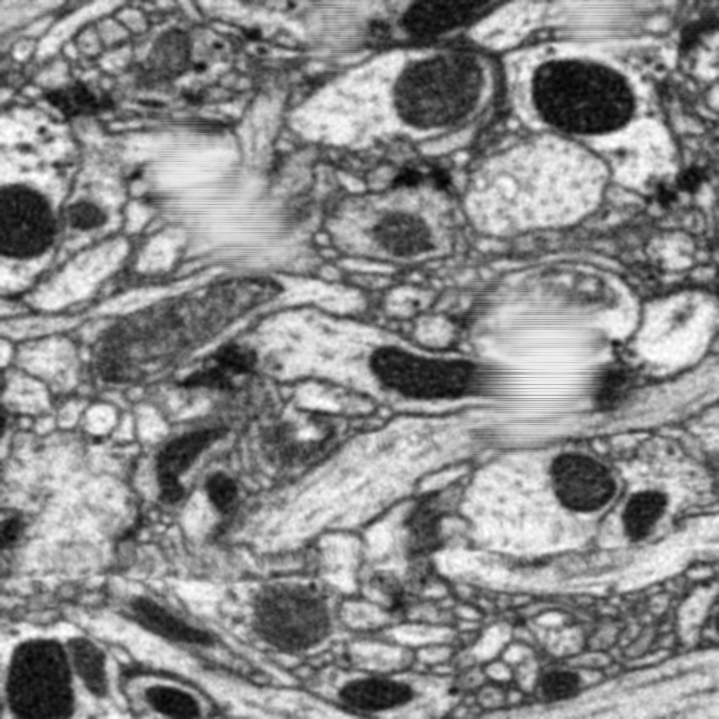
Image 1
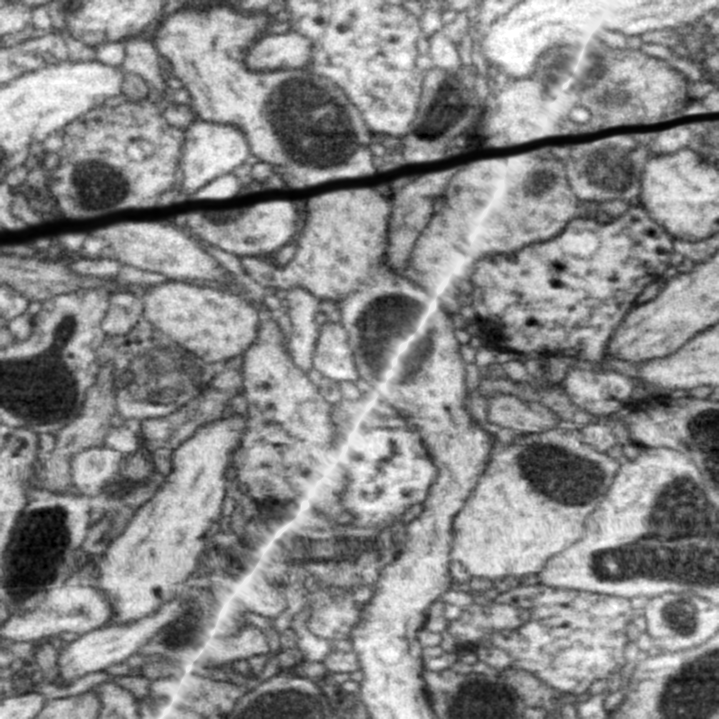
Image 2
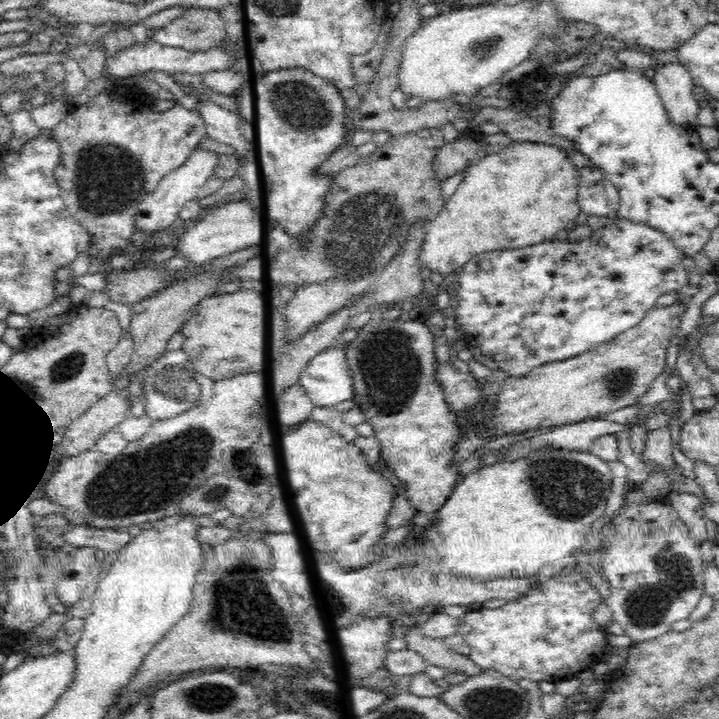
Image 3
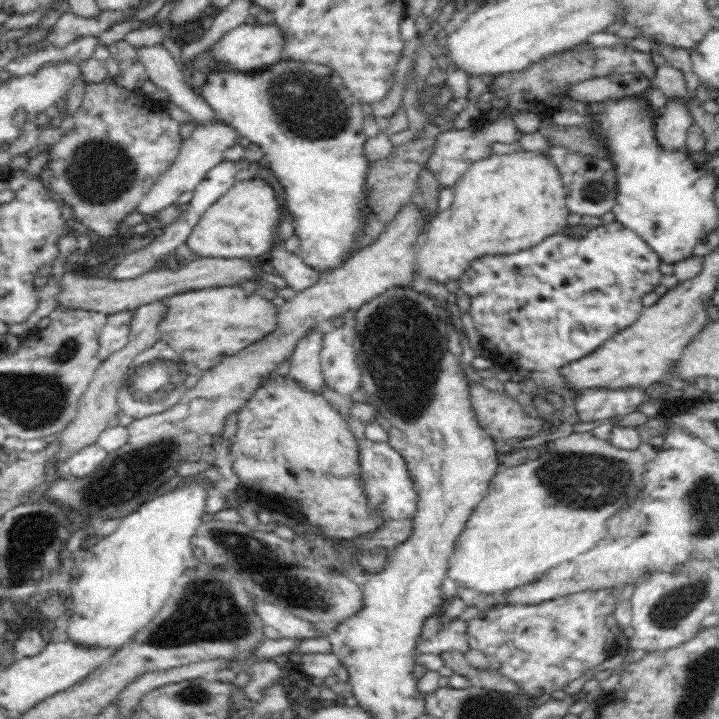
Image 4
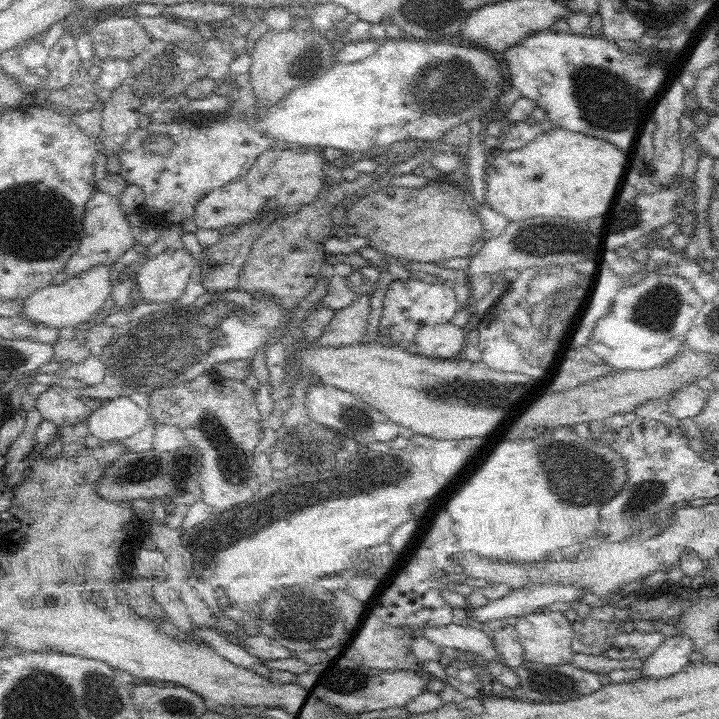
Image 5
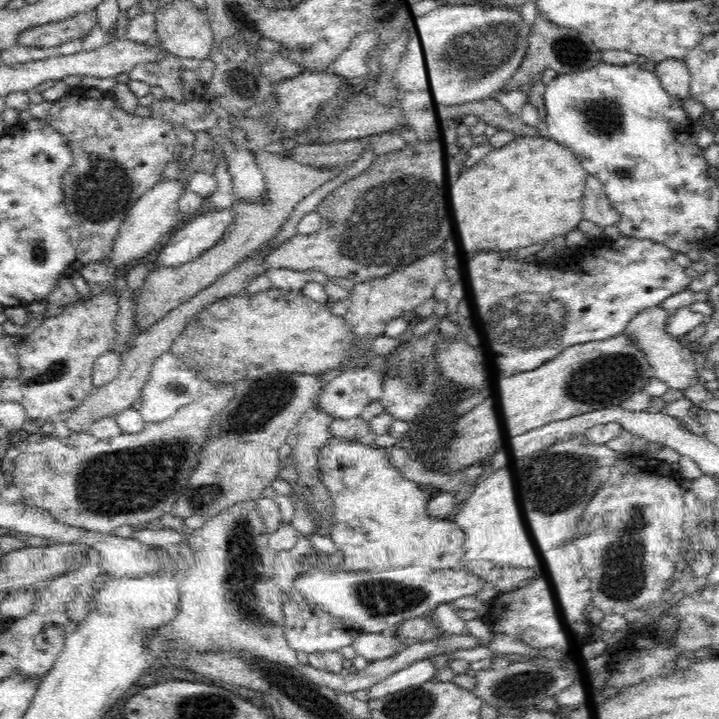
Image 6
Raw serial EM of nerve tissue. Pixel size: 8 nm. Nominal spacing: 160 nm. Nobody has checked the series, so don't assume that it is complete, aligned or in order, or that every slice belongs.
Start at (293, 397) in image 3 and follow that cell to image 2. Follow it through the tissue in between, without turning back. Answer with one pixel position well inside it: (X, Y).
(305, 330)

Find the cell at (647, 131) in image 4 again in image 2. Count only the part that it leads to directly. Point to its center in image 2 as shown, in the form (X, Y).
(686, 195)

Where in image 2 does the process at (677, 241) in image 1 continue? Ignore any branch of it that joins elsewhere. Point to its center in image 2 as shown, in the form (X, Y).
(572, 293)

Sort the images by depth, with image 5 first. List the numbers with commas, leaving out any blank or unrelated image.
5, 1, 6, 3, 4, 2

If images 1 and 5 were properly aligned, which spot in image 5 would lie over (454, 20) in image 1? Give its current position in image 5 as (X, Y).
(473, 8)

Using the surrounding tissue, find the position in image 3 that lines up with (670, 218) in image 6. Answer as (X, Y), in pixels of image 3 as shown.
(671, 205)

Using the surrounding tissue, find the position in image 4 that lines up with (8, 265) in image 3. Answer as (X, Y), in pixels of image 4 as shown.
(2, 270)

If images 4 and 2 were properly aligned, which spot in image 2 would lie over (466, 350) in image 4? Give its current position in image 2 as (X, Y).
(467, 337)

